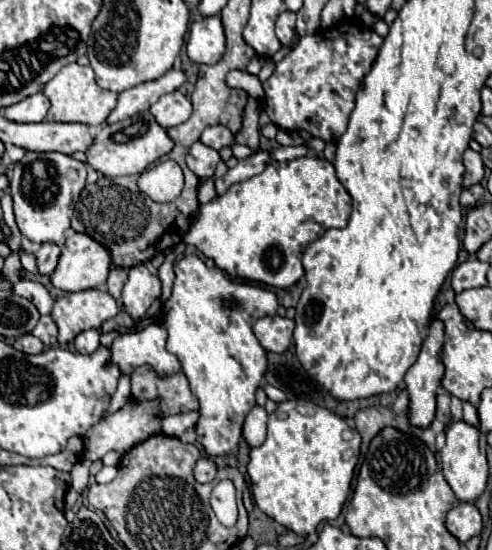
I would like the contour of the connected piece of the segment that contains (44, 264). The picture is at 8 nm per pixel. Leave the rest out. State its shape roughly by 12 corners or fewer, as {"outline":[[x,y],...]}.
{"outline":[[23,237],[21,246],[36,253],[42,275],[52,275],[60,259],[60,245],[40,245]]}

